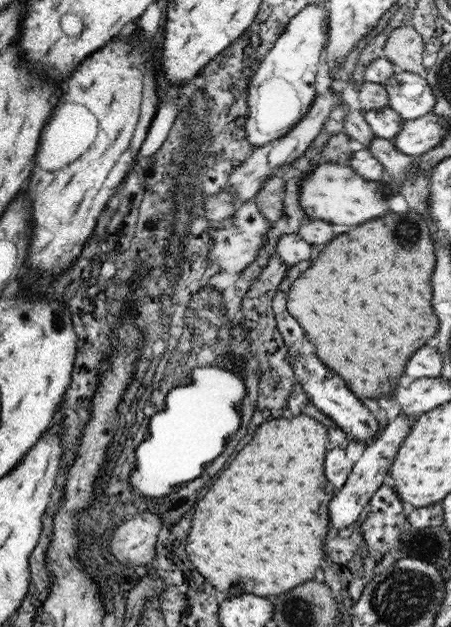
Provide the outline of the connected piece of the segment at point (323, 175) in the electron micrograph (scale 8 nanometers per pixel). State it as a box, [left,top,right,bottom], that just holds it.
[298,162,389,225]

